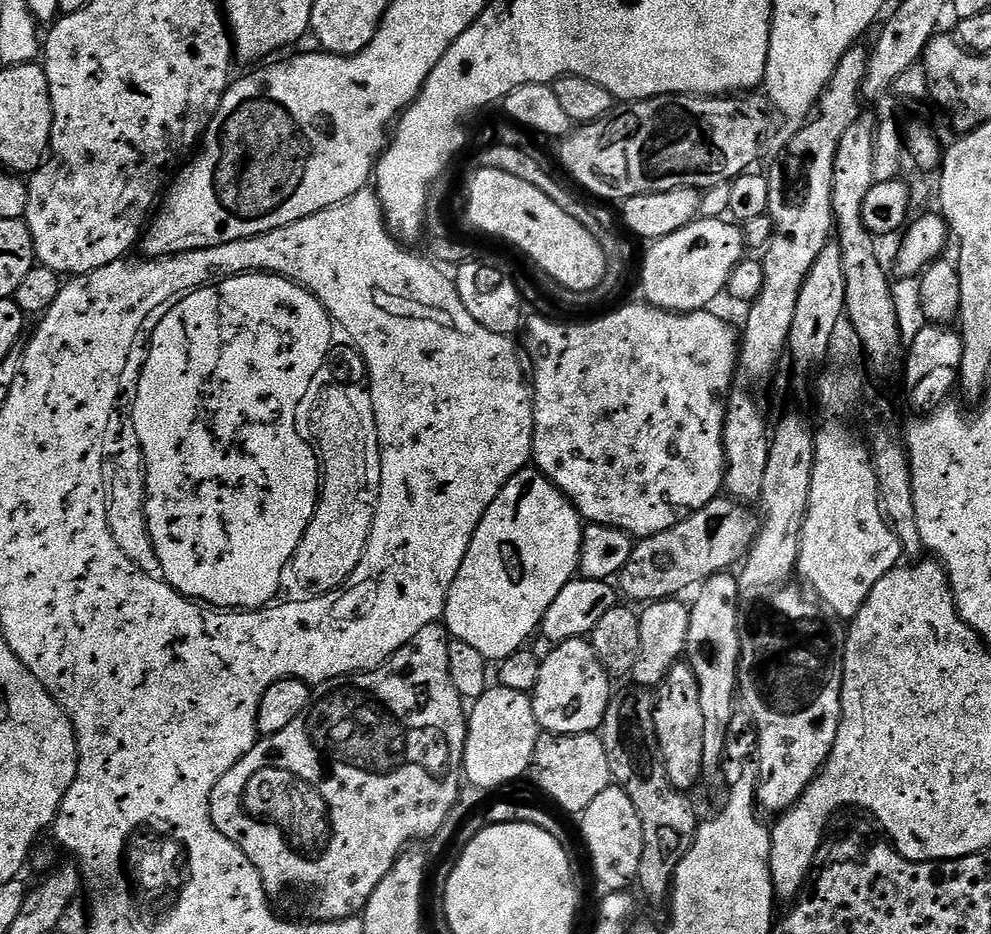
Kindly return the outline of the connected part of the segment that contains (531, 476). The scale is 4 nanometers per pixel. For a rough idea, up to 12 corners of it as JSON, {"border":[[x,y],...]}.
{"border":[[540,472],[500,487],[442,601],[499,662],[575,575],[582,521]]}

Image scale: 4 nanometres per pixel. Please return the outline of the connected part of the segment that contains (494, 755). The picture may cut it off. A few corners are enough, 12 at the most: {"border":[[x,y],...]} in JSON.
{"border":[[485,687],[471,701],[464,776],[500,788],[527,773],[532,701]]}

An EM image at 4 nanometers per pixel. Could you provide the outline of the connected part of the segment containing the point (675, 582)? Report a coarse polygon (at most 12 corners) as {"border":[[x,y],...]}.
{"border":[[717,498],[633,547],[618,592],[679,597],[748,555],[751,507]]}

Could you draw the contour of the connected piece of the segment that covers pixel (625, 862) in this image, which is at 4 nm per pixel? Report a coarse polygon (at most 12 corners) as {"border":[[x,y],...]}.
{"border":[[619,786],[579,817],[598,883],[627,889],[640,865],[640,819]]}

